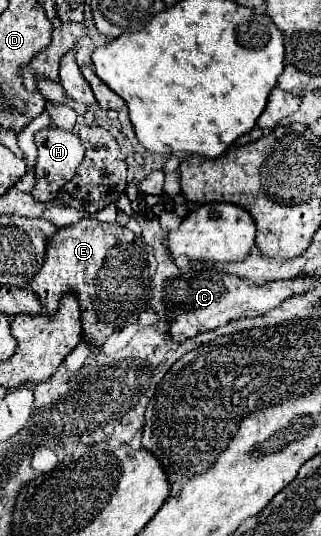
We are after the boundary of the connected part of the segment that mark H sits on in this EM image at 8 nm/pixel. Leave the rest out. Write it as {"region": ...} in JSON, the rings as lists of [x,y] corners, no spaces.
{"region":[[[60,127],[42,129],[42,131],[36,133],[34,139],[36,139],[36,147],[38,147],[38,159],[36,159],[36,167],[34,167],[36,185],[32,189],[32,197],[36,201],[48,203],[48,201],[52,201],[58,195],[60,187],[74,177],[78,165],[84,159],[84,147],[82,147],[82,141],[78,139],[76,133],[64,131]]]}

